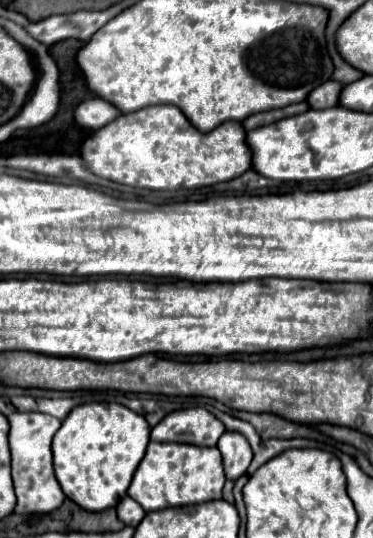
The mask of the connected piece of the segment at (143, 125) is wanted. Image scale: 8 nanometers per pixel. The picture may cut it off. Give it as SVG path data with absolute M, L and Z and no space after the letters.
M175 105L145 107L121 115L95 131L83 145L85 167L99 177L143 189L197 189L235 179L249 169L245 127L225 121L209 133L197 131Z

